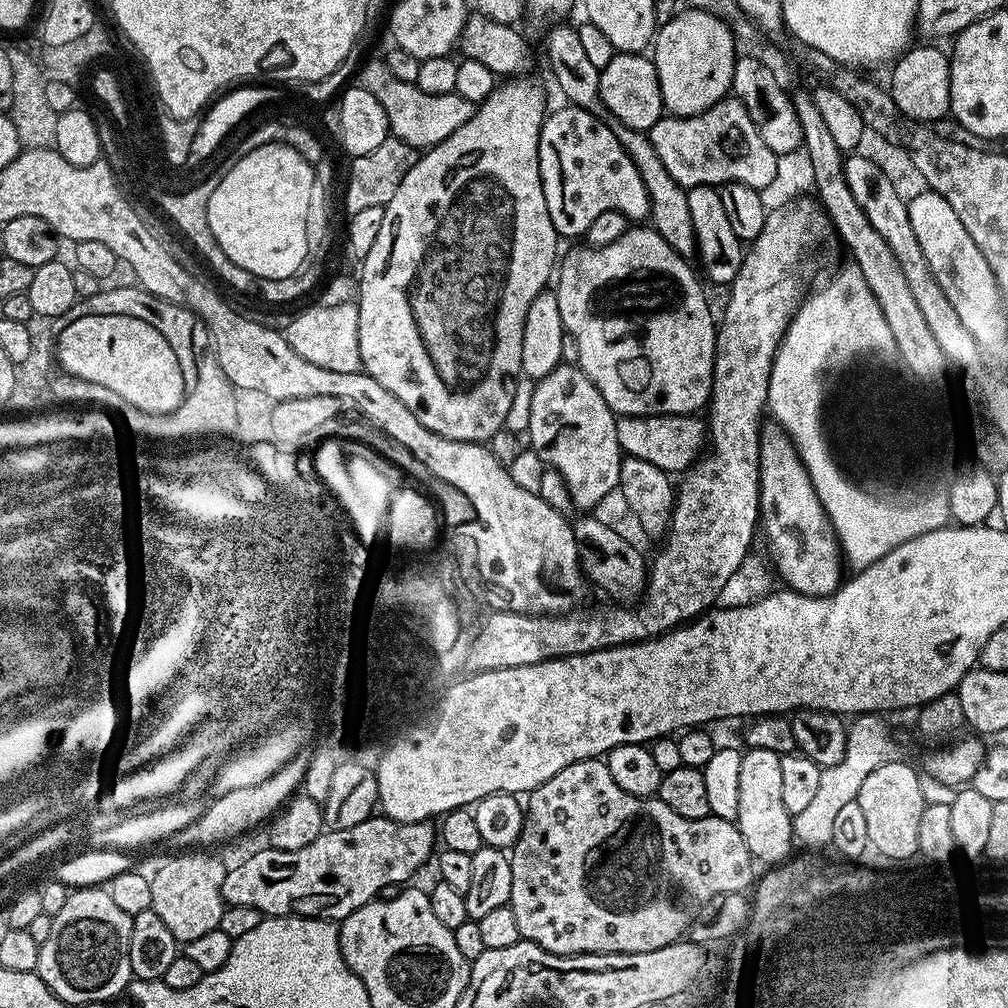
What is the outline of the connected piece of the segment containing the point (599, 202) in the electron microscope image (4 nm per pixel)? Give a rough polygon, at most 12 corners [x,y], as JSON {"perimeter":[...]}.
{"perimeter":[[544,118],[538,162],[557,237],[614,210],[649,219],[638,166],[603,119]]}

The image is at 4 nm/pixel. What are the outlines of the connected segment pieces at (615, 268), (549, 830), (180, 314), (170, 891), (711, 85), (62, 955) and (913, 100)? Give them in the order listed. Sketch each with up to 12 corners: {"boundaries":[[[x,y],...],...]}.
{"boundaries":[[[651,226],[559,261],[580,369],[621,416],[699,413],[717,321]],[[600,758],[527,793],[520,938],[681,939],[754,884],[735,823],[626,794]],[[136,284],[84,297],[84,317],[138,318],[166,338],[185,391],[197,387],[188,308]],[[172,854],[151,873],[152,908],[181,945],[220,927],[228,868]],[[689,7],[659,25],[665,113],[702,114],[732,92],[738,40]],[[77,887],[36,971],[65,1005],[133,983],[132,917]],[[934,44],[901,53],[888,89],[899,112],[949,115],[950,58]]]}

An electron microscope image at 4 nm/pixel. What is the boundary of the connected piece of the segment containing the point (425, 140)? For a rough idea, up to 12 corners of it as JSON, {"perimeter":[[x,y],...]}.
{"perimeter":[[383,58],[365,59],[359,87],[382,102],[391,135],[433,148],[470,122],[456,91],[426,94]]}

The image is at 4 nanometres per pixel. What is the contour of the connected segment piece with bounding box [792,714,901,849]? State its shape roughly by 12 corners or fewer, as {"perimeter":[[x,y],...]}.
{"perimeter":[[880,714],[848,724],[842,762],[792,816],[797,845],[827,849],[833,821],[878,766],[901,755]]}

